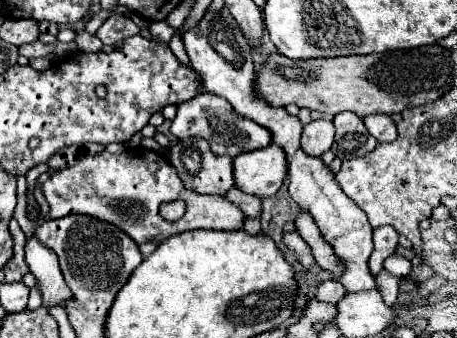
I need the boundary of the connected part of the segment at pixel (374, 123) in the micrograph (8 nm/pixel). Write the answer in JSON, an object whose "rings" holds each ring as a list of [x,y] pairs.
{"rings":[[[374,114],[366,116],[364,124],[368,132],[378,140],[378,142],[394,142],[396,140],[396,124],[392,122],[390,116],[386,114]]]}

